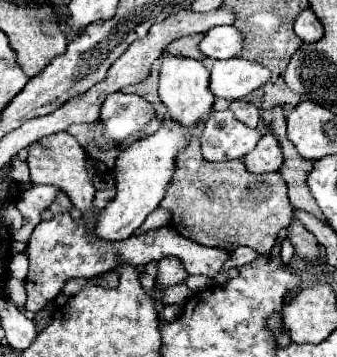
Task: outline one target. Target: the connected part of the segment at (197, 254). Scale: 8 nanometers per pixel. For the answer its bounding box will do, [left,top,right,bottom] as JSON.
[25,211,229,313]

